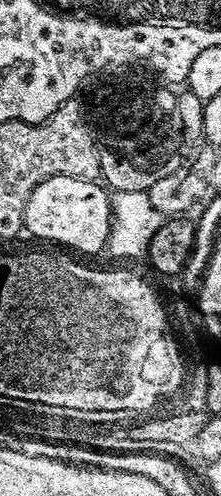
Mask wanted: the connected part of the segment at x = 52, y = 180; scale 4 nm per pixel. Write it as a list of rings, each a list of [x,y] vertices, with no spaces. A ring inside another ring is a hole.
[[[53,176],[41,181],[24,207],[23,225],[26,234],[72,247],[80,256],[95,255],[107,246],[111,232],[111,195],[106,186],[94,179],[78,179],[69,176]]]

